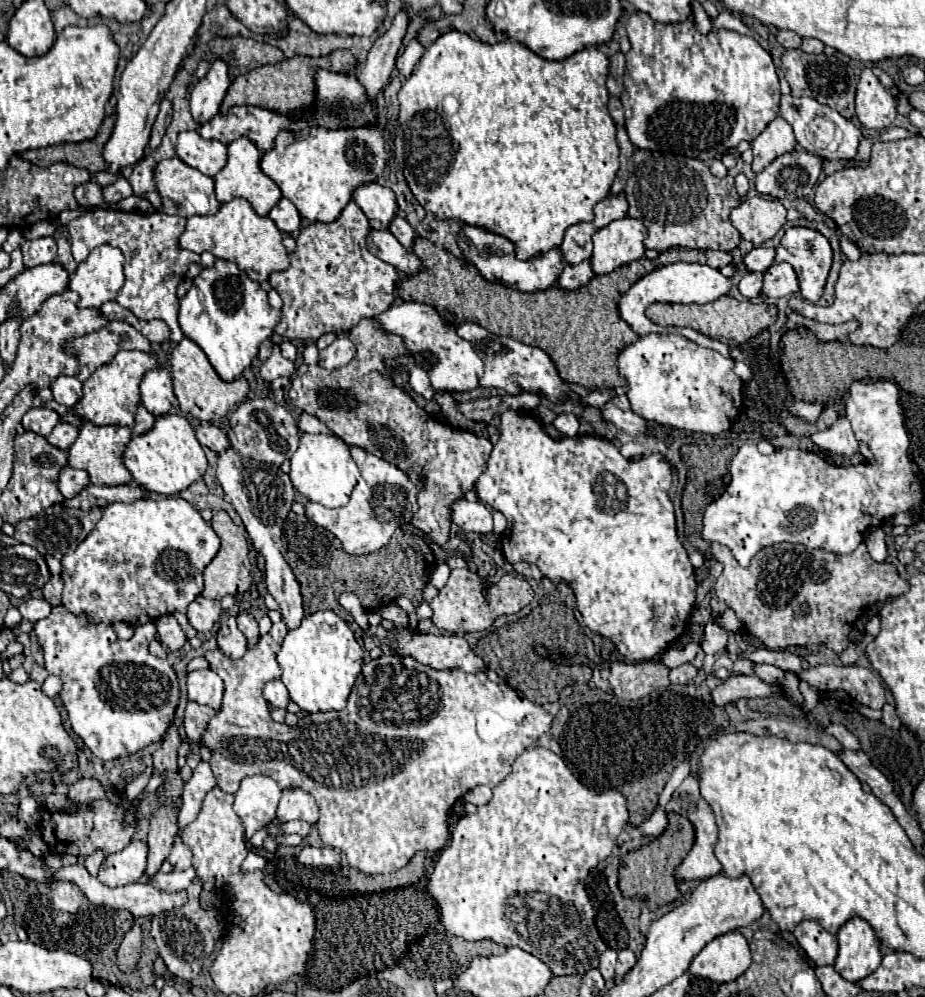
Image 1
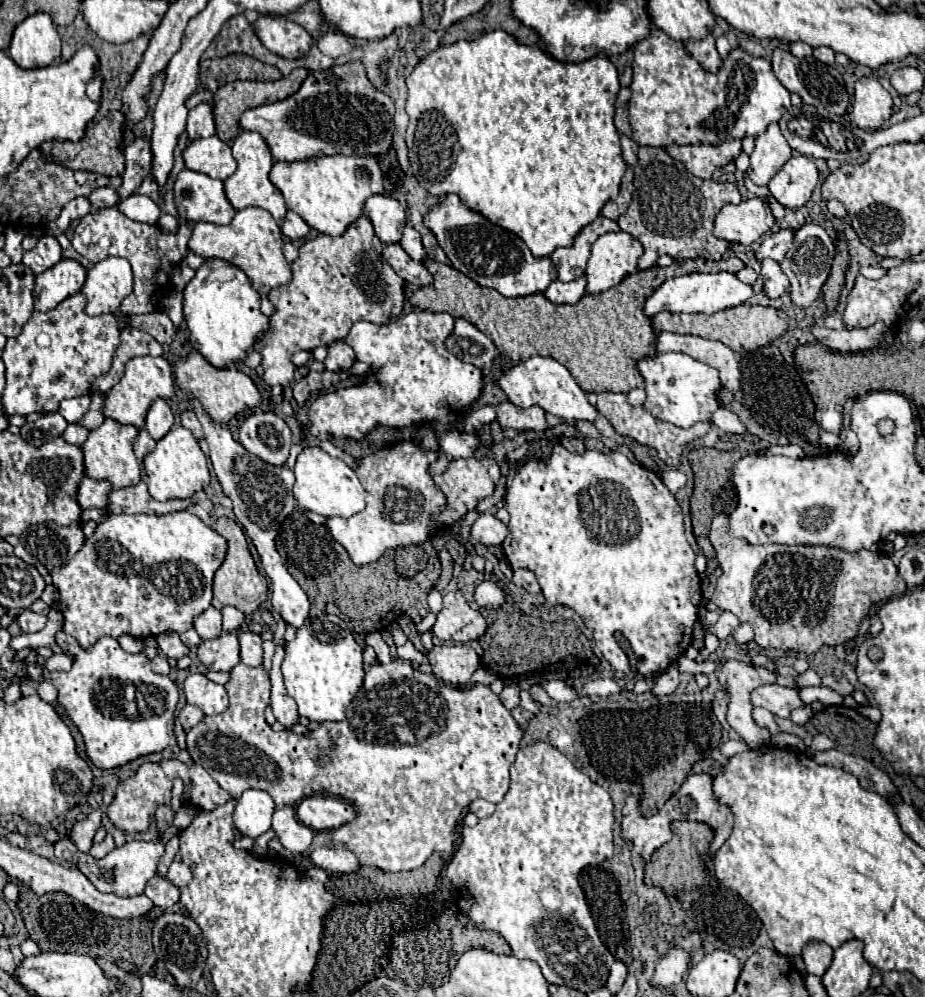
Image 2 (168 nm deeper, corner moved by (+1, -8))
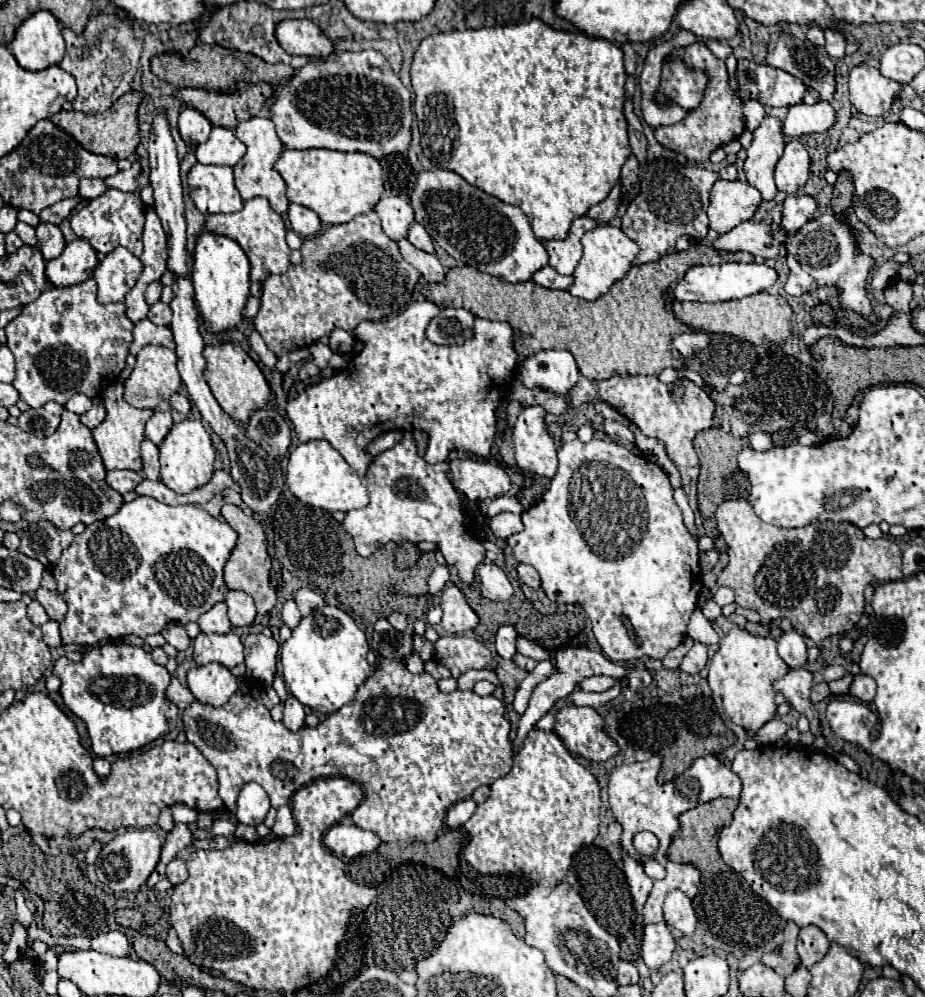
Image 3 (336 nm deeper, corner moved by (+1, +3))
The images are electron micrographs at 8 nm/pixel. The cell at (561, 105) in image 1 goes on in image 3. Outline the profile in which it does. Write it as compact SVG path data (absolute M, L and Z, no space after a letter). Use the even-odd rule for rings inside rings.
M531 19L519 25L505 25L505 27L481 27L481 29L463 29L451 33L437 33L429 35L421 41L419 49L415 51L411 63L411 83L415 91L415 115L419 121L421 131L421 149L425 157L435 167L449 169L461 175L469 185L523 209L523 213L531 219L533 235L539 241L553 241L553 239L567 239L569 225L575 217L581 217L589 211L589 207L601 203L613 185L619 181L621 167L631 155L629 141L627 141L627 123L623 117L623 101L625 101L625 69L623 69L623 51L605 41L605 39L589 39L581 33L567 33L555 31L547 25L541 25L541 19Z

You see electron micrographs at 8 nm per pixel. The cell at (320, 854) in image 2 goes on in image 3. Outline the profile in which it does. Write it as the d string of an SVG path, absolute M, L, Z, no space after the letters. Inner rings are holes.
M333 825L325 835L323 835L325 847L337 855L337 857L359 857L363 853L371 853L379 847L379 839L371 831L363 831L355 825Z

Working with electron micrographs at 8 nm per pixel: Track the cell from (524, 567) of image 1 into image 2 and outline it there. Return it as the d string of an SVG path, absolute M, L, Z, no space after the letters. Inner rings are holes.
M515 570L511 580L513 580L513 584L515 584L517 588L523 588L523 590L527 590L527 592L531 592L531 594L541 592L541 588L539 588L539 582L537 582L535 574L533 574L533 572L529 572L529 570Z

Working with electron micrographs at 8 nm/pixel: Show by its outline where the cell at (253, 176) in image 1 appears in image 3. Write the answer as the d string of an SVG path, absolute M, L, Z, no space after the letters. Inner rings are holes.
M251 117L243 123L237 125L235 129L235 135L239 141L243 141L247 145L247 153L241 157L241 161L233 167L233 173L235 173L235 187L237 191L241 193L241 197L247 201L247 199L253 199L253 197L265 197L269 199L271 207L275 213L283 215L289 207L289 201L287 201L287 195L285 195L285 181L283 177L273 169L275 161L279 159L281 151L283 151L283 145L275 133L275 125L269 117Z

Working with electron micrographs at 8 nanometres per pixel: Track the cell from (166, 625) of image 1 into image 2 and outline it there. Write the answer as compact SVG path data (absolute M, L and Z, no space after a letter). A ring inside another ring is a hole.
M163 632L157 636L157 644L159 644L159 650L167 656L167 658L183 658L189 648L181 642L179 634L177 632Z

